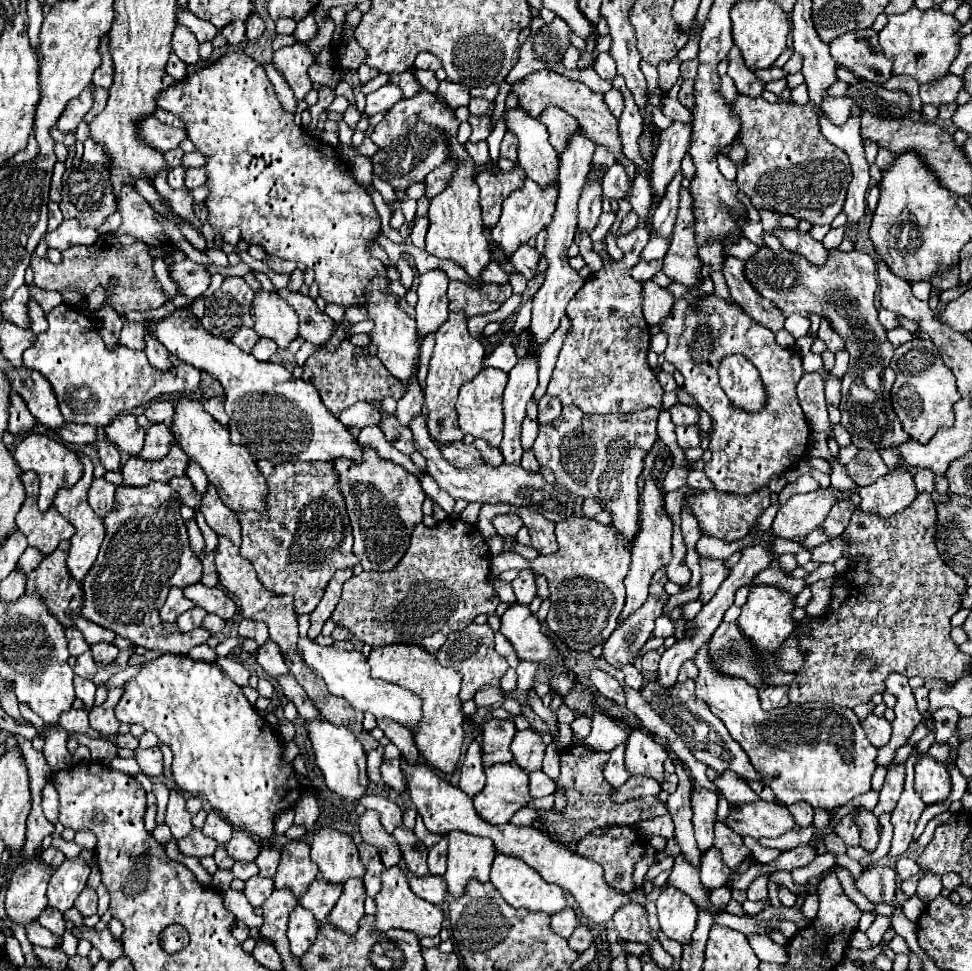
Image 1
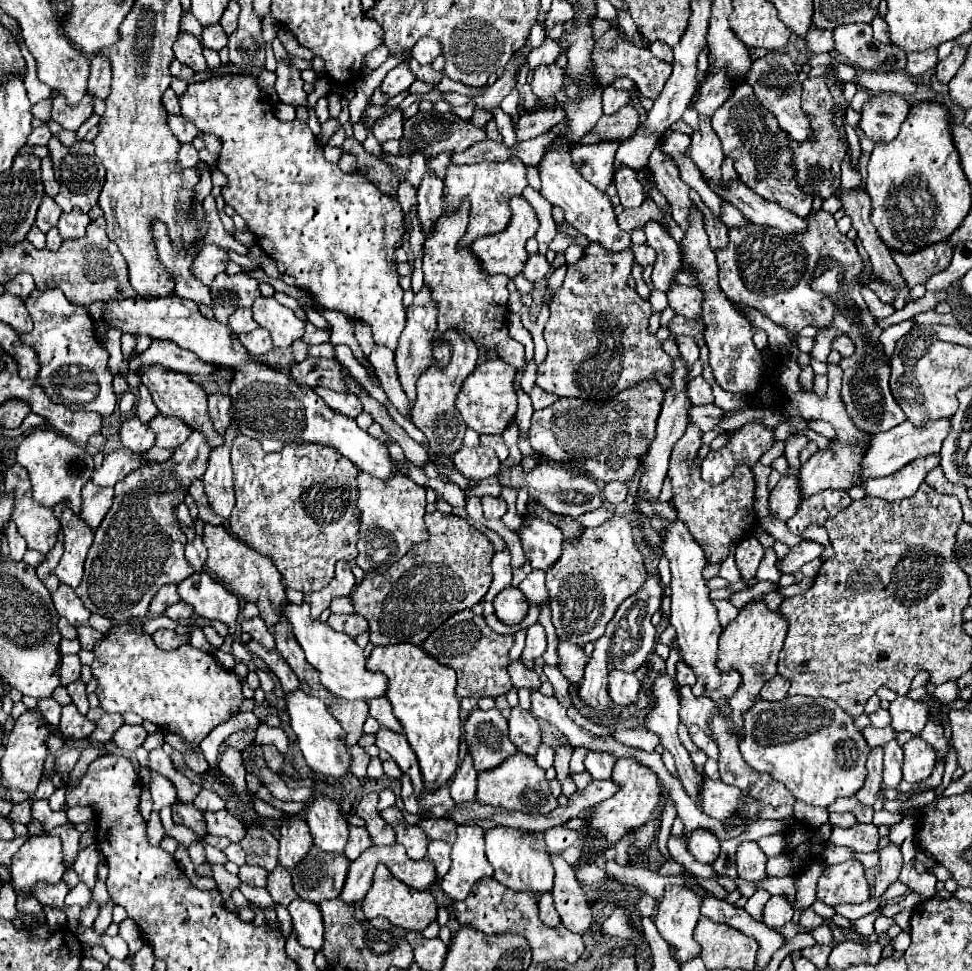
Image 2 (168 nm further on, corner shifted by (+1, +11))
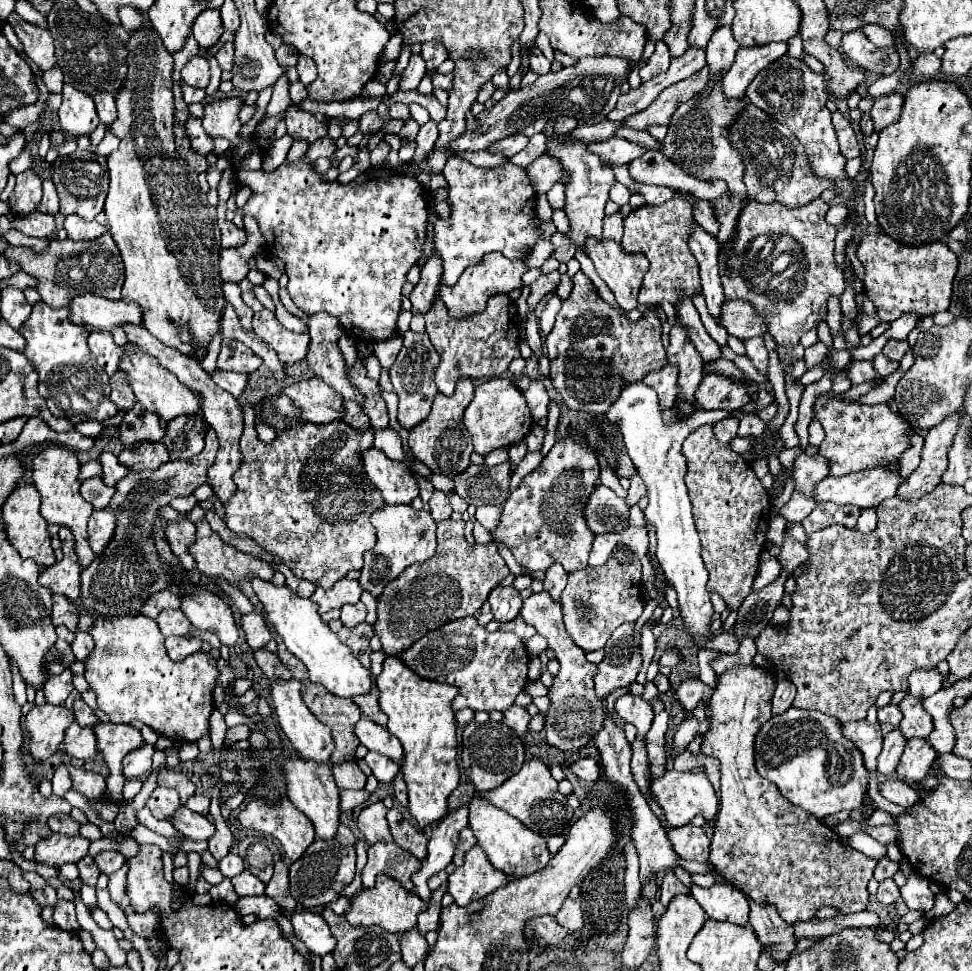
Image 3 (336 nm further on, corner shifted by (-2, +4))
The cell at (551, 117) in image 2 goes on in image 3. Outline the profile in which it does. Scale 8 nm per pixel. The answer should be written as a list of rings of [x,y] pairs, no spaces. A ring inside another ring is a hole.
[[[560,116],[558,118],[558,122],[554,124],[554,128],[556,128],[556,134],[560,134],[560,132],[570,132],[570,130],[574,130],[578,126],[578,120],[576,118],[570,118],[570,116]]]

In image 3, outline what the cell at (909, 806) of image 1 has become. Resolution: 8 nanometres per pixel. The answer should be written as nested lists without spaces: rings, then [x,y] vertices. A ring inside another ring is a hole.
[[[888,878],[888,880],[882,880],[880,882],[880,888],[878,888],[878,894],[876,894],[878,902],[882,902],[884,906],[890,906],[892,902],[896,902],[900,898],[900,888],[896,886],[894,878]]]

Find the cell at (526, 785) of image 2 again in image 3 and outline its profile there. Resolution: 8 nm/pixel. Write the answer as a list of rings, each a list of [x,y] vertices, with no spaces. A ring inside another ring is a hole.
[[[538,758],[526,760],[522,764],[520,772],[510,776],[504,784],[500,784],[500,788],[494,788],[492,792],[480,792],[480,798],[488,800],[492,806],[512,814],[522,824],[526,824],[530,830],[544,834],[544,836],[548,836],[548,834],[566,836],[568,828],[574,822],[574,818],[572,818],[574,810],[568,808],[566,798],[558,792],[558,782],[550,776],[548,766]]]

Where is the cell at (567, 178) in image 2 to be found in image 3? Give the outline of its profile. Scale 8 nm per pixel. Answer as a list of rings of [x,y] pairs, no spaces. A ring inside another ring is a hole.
[[[608,238],[588,240],[586,252],[596,266],[598,276],[616,296],[620,308],[626,312],[636,308],[642,276],[650,266],[648,258],[642,254],[624,254],[622,244]]]

